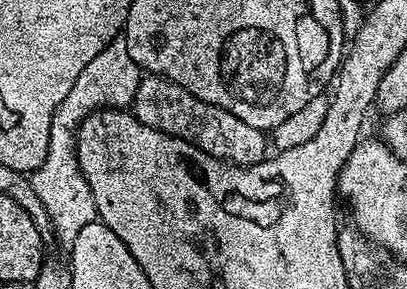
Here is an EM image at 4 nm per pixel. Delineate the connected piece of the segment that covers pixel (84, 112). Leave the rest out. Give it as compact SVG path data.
M122 38L112 40L91 60L78 74L78 82L74 82L74 90L62 98L62 106L54 110L54 118L50 122L50 146L45 161L30 179L34 186L34 194L42 201L46 214L52 223L52 236L64 248L70 248L78 233L86 226L97 223L94 194L90 194L90 186L82 174L80 164L76 161L76 131L80 123L90 114L102 111L103 108L127 109L131 105L134 94L142 79L142 69L130 58L130 50L126 50L126 42Z

